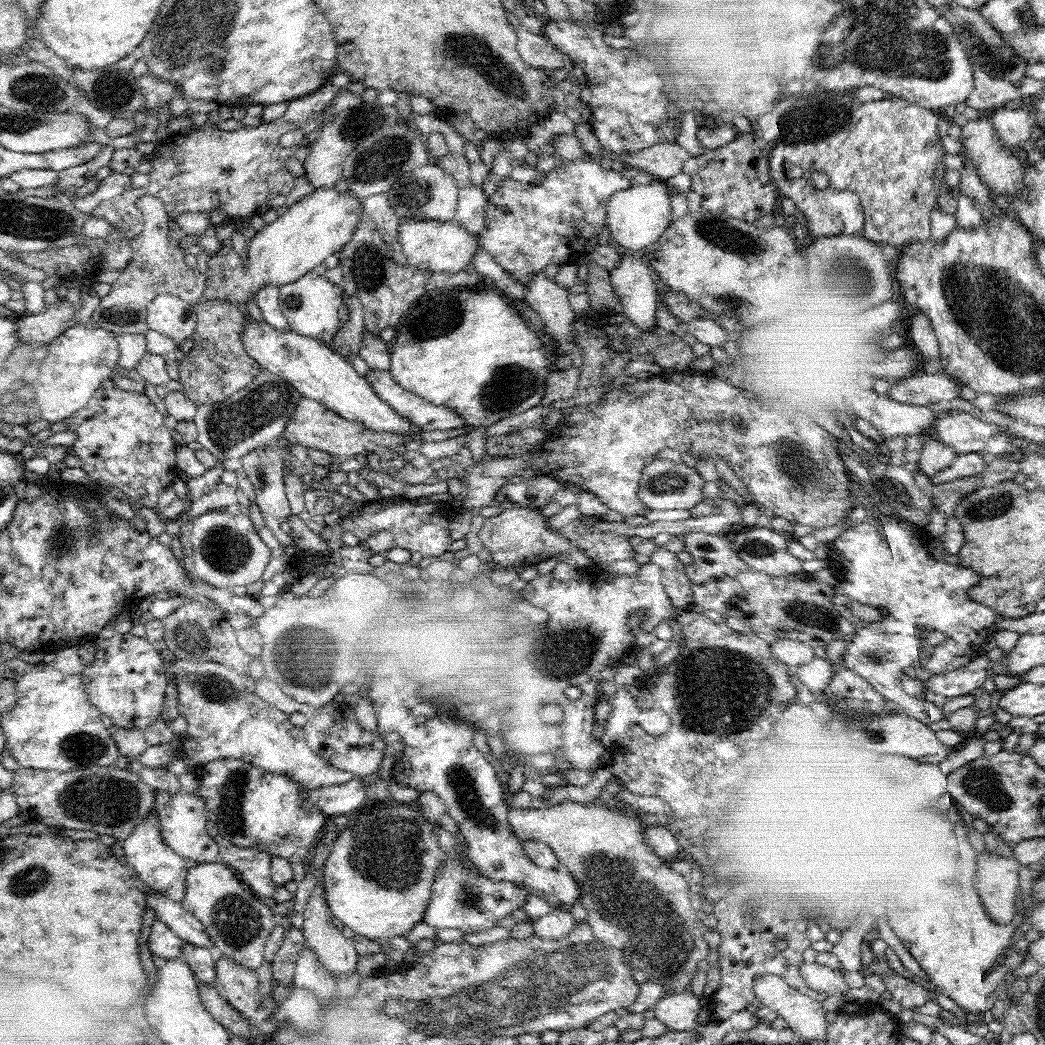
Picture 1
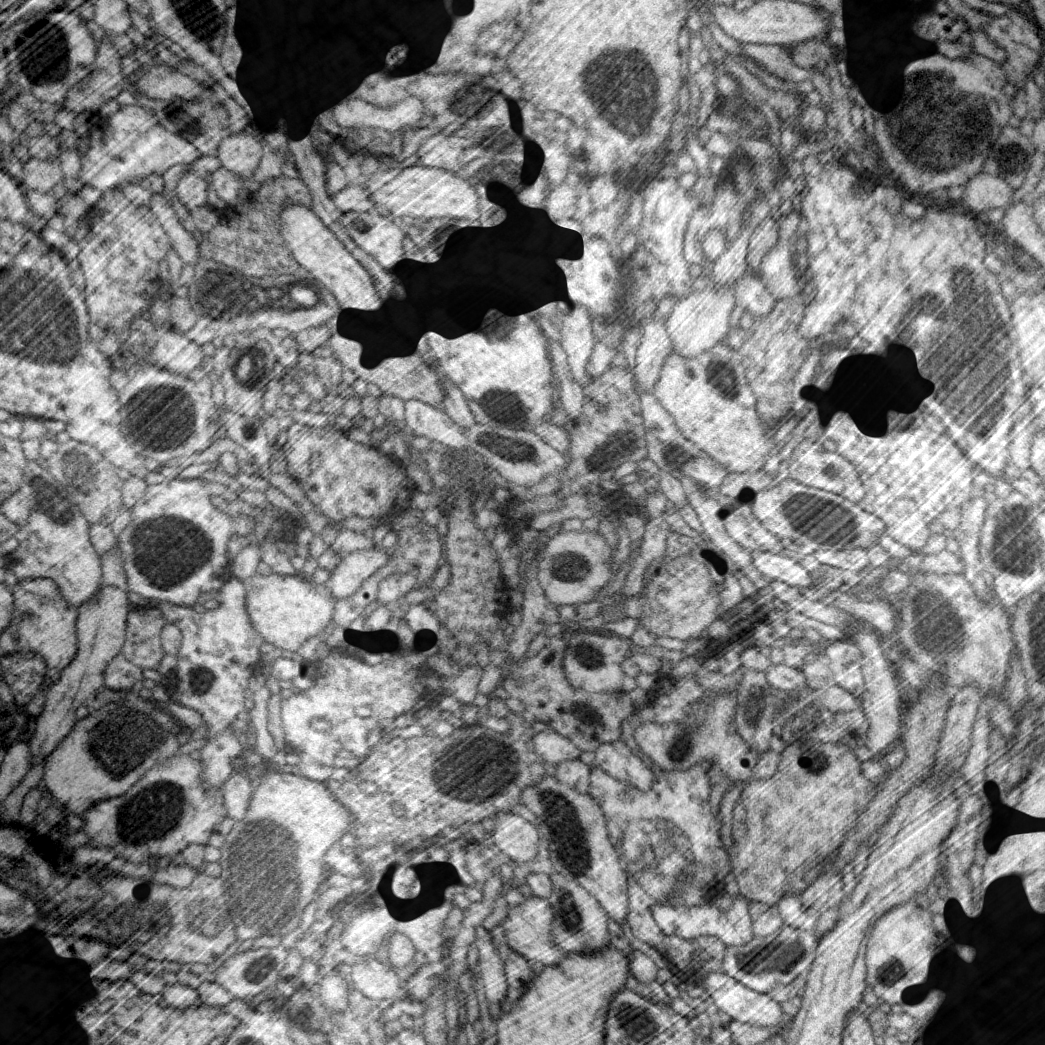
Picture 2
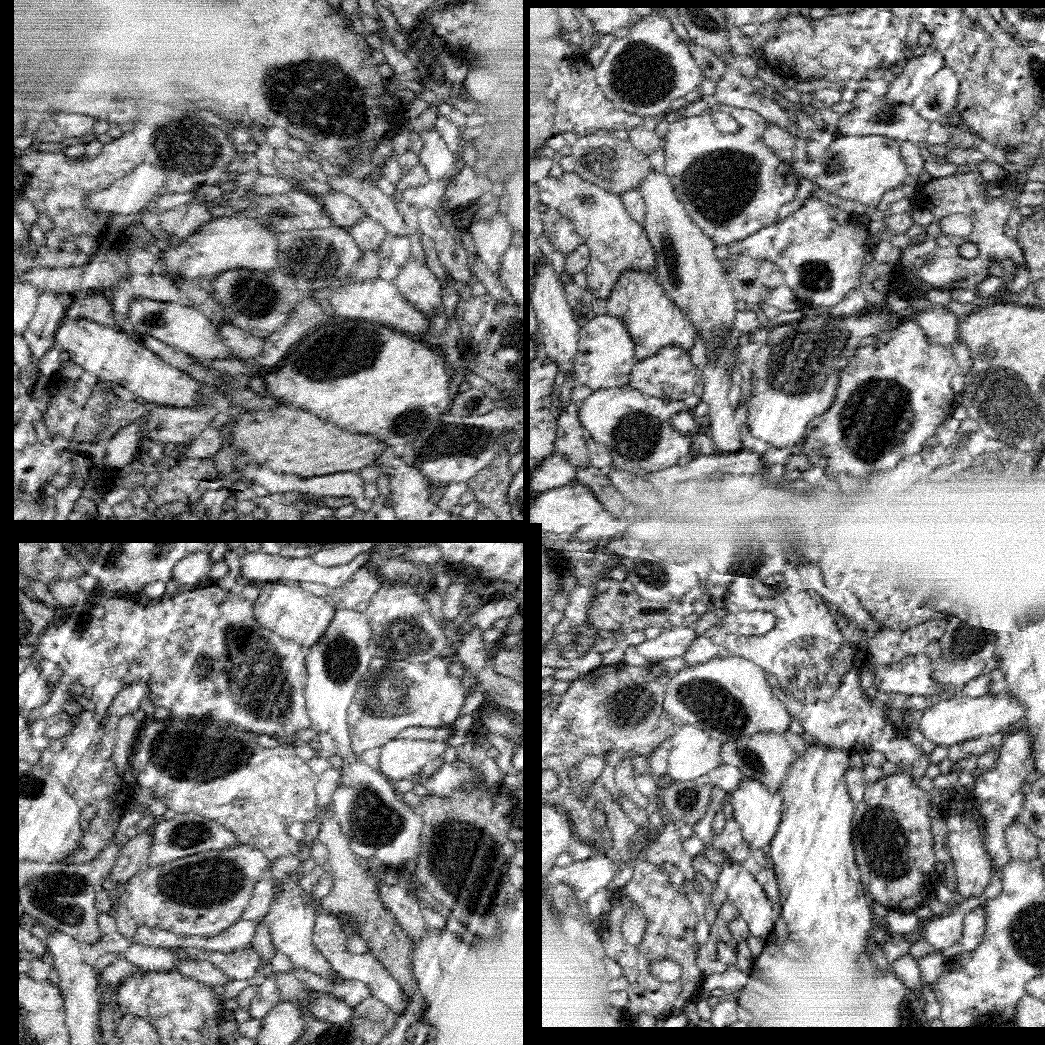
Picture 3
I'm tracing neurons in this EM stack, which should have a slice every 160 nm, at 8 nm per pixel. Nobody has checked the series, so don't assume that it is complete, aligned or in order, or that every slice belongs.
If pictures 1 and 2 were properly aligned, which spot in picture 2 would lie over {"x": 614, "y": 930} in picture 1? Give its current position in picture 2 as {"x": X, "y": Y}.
{"x": 233, "y": 893}

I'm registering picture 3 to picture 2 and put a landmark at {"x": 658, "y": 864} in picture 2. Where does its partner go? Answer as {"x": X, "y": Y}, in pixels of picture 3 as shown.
{"x": 810, "y": 674}

